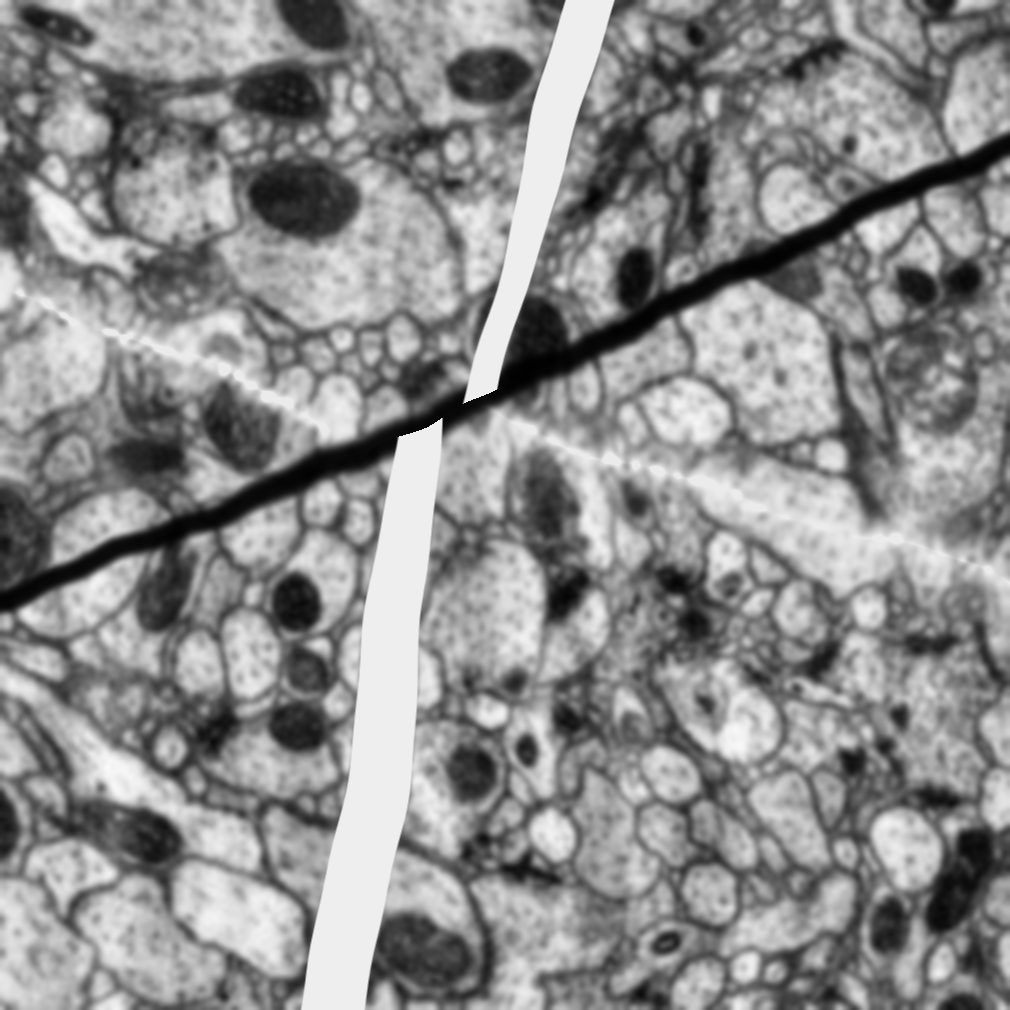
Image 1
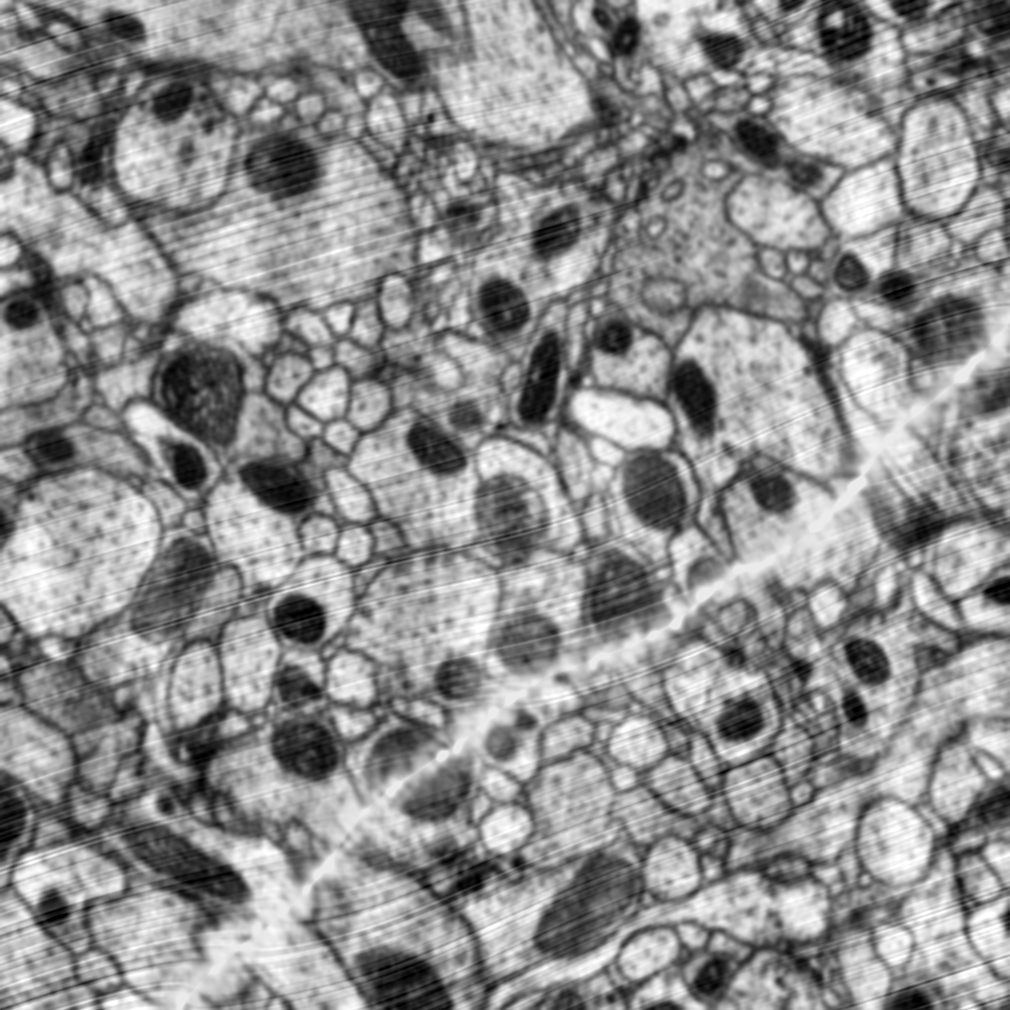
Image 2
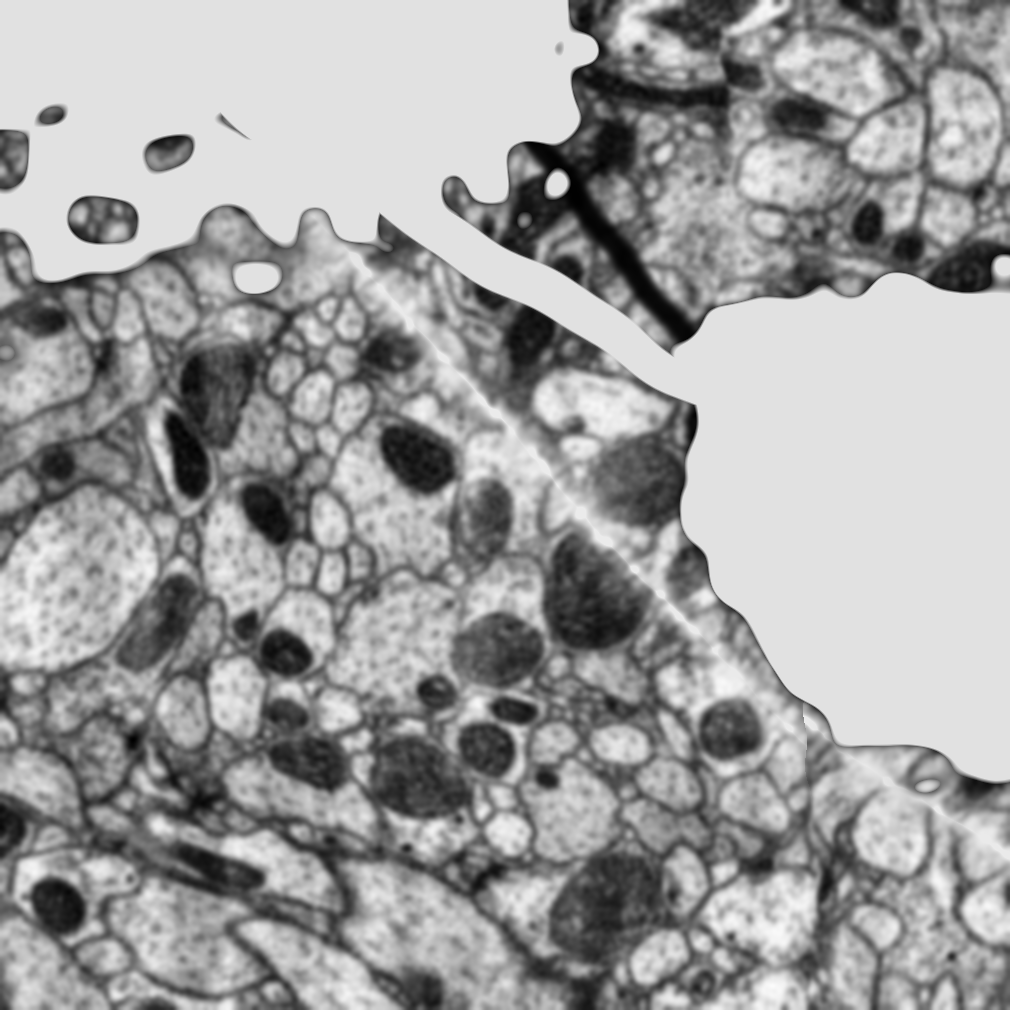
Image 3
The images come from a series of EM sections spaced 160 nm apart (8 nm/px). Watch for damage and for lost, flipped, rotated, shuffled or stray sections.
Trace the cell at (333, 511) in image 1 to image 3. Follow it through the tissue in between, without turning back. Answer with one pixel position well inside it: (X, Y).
(302, 565)

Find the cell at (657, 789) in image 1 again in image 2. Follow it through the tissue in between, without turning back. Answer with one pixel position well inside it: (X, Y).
(637, 742)

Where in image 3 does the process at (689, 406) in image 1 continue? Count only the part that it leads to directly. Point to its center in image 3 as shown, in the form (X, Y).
(572, 400)

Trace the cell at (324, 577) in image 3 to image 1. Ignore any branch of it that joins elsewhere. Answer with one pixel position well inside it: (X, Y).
(359, 526)

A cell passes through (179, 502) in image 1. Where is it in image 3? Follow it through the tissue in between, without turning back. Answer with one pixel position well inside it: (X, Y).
(167, 527)

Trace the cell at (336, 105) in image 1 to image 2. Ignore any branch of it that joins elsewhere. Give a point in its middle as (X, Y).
(385, 119)

